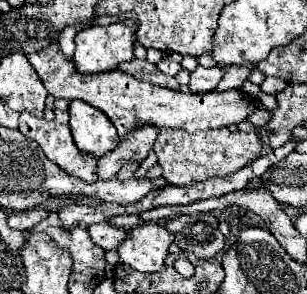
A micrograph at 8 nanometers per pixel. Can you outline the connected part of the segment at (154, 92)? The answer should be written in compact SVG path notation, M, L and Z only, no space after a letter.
M59 47L41 49L37 53L31 53L29 61L35 67L37 75L41 77L49 95L53 95L57 99L81 99L81 101L101 109L113 121L121 139L125 139L125 135L133 127L143 125L143 123L157 125L161 129L185 129L189 133L229 127L233 123L245 121L257 109L257 101L251 101L241 89L229 89L223 93L217 93L217 91L213 91L213 93L185 91L183 93L183 91L157 87L147 81L139 81L121 71L81 75L73 67L73 63L63 57Z

